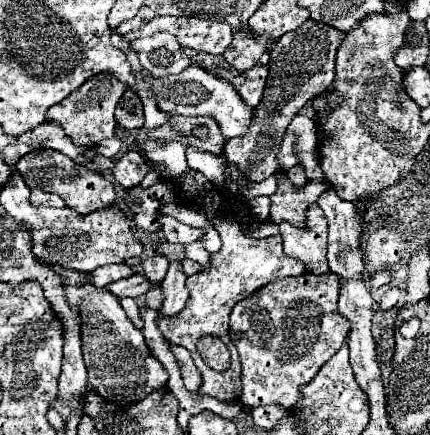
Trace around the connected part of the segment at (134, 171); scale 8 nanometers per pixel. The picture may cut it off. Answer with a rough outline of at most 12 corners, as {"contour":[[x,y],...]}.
{"contour":[[127,150],[113,176],[123,188],[135,188],[149,172],[137,150]]}

